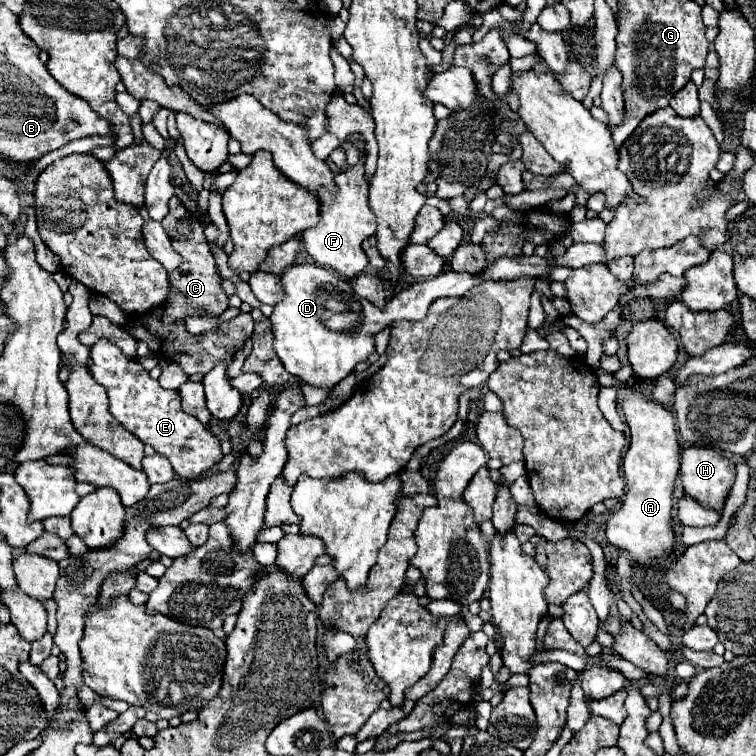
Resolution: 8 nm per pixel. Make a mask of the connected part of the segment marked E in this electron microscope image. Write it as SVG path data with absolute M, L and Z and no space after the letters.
M97 340L97 344L89 348L87 368L91 376L107 390L109 410L121 422L121 426L135 434L143 444L153 446L155 452L163 454L181 478L199 478L223 458L221 444L209 432L209 428L181 410L179 392L161 388L159 382L153 380L135 358L125 356L109 340Z

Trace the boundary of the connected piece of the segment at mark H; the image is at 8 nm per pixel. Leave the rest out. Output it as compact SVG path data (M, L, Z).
M685 446L681 450L681 480L683 480L685 492L693 496L699 504L721 510L735 482L735 464L717 450L701 448L701 446Z

